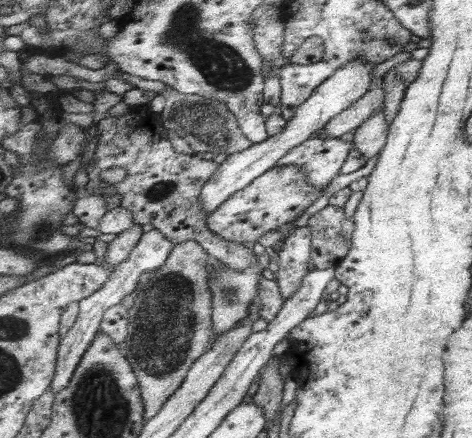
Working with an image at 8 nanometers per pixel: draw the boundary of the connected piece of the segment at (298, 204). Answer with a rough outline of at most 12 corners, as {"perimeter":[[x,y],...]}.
{"perimeter":[[276,166],[208,215],[231,243],[300,217],[327,186]]}

